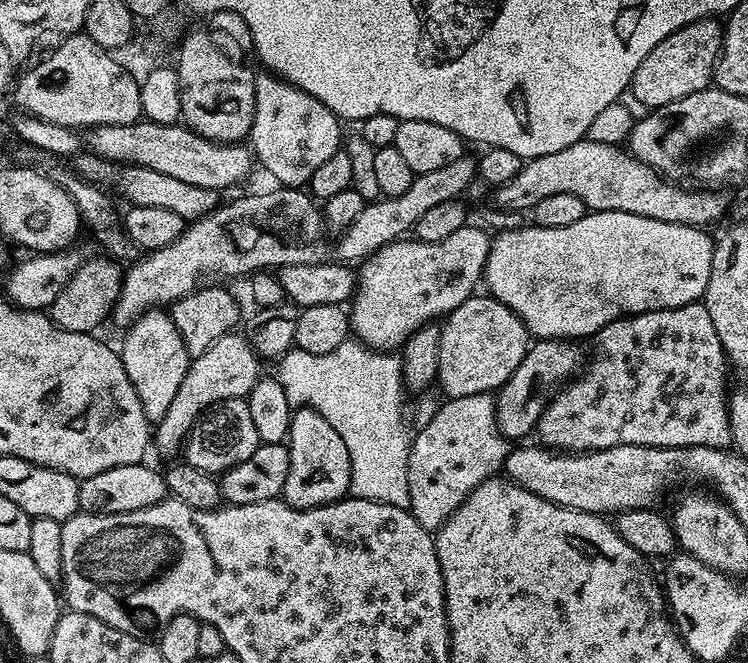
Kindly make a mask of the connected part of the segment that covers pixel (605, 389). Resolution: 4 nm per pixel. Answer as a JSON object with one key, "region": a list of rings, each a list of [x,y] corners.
{"region":[[[703,302],[667,308],[666,310],[639,312],[637,316],[626,316],[615,320],[607,324],[601,332],[596,333],[594,343],[596,343],[596,353],[593,354],[588,369],[586,369],[586,364],[583,371],[571,382],[565,383],[544,407],[544,412],[534,429],[535,435],[540,435],[539,443],[543,447],[551,448],[557,452],[596,452],[599,448],[613,448],[623,444],[645,444],[648,448],[722,449],[727,449],[732,444],[732,430],[728,417],[728,398],[730,395],[728,372],[730,373],[730,368],[726,363],[724,347],[718,338],[718,330],[714,330],[714,321],[710,319],[710,310],[706,310]]]}

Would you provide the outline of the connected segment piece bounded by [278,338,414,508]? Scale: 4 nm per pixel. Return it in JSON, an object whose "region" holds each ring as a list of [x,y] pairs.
{"region":[[[349,338],[342,342],[342,346],[338,346],[338,350],[330,350],[330,354],[310,354],[303,352],[301,348],[293,347],[291,351],[285,352],[278,360],[280,372],[278,371],[278,379],[282,390],[286,390],[286,398],[294,406],[307,406],[313,408],[318,414],[322,414],[326,418],[326,422],[330,422],[330,426],[334,426],[334,430],[338,430],[338,435],[342,437],[342,442],[346,442],[346,450],[350,450],[350,462],[352,463],[352,487],[351,495],[357,500],[377,500],[383,504],[393,504],[399,508],[408,508],[410,502],[410,486],[408,485],[408,455],[412,449],[413,429],[408,429],[408,424],[404,421],[404,392],[406,393],[406,385],[404,382],[404,369],[402,360],[399,355],[393,354],[388,350],[377,350],[356,338]]]}

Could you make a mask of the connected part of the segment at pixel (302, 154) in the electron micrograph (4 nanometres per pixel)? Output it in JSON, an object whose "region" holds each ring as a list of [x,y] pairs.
{"region":[[[259,73],[255,80],[254,122],[248,140],[255,159],[283,187],[302,188],[319,166],[340,150],[342,127],[339,117],[313,95],[294,87],[287,80],[269,73]]]}

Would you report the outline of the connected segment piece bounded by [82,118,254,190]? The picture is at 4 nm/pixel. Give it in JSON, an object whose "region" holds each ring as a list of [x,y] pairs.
{"region":[[[144,118],[135,124],[94,124],[83,129],[82,144],[91,155],[104,160],[158,170],[158,174],[170,174],[170,178],[190,182],[190,186],[217,190],[242,183],[254,166],[253,153],[247,147],[244,149],[243,143],[220,144],[207,140],[180,122],[162,125]]]}

